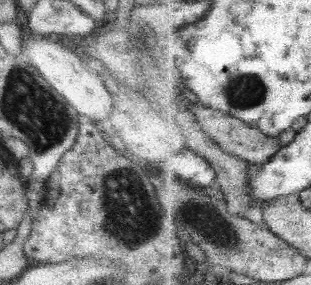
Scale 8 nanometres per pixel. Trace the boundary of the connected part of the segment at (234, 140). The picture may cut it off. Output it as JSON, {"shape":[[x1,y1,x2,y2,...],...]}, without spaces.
{"shape":[[196,100,196,105,192,105,192,120,199,123,201,129,213,140,220,145,223,151,230,155,234,155,248,162,251,165,269,163,280,150,283,149,277,138,268,137,260,131,260,129,252,127,241,119,232,117,230,114,212,109,210,107,202,107,202,103]]}

